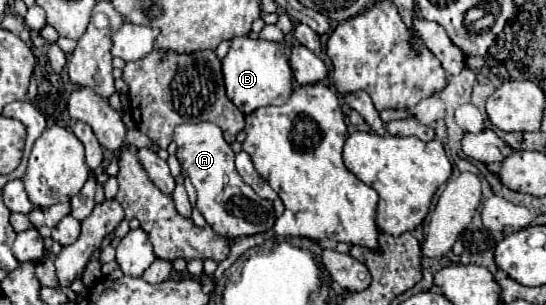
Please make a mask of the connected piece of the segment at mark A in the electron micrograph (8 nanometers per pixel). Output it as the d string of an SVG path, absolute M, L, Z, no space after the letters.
M213 122L179 124L175 128L175 142L177 142L177 158L181 162L181 168L191 178L197 190L197 208L217 234L239 238L239 236L261 234L273 228L275 224L273 204L257 196L253 188L249 188L241 180L233 164L235 152L223 140L221 128L217 128L217 124Z

